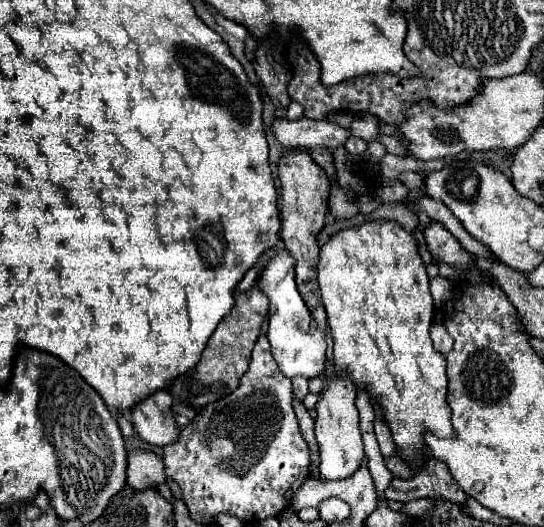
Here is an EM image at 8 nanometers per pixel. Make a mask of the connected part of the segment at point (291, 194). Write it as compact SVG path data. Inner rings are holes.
M288 151L282 155L278 165L278 175L282 181L282 203L280 203L280 215L282 215L282 231L280 237L286 245L286 251L296 259L296 285L300 289L302 299L306 301L308 309L314 315L314 325L322 331L328 329L326 325L326 313L322 307L322 297L318 291L318 277L316 277L316 265L318 265L318 233L326 225L326 213L328 213L328 197L330 197L330 181L322 167L318 167L312 157L304 151Z

